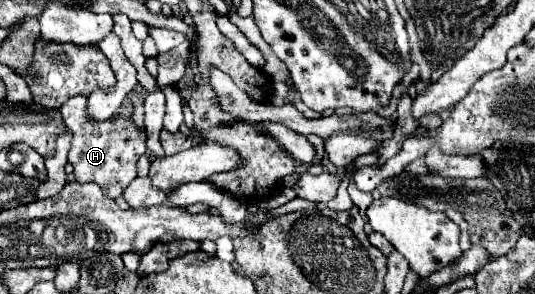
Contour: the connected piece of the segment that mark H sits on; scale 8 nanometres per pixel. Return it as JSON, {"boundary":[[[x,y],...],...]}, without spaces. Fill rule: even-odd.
{"boundary":[[[78,96],[70,98],[60,108],[64,122],[72,134],[72,148],[68,152],[68,162],[74,166],[76,182],[80,184],[94,182],[104,190],[108,198],[116,200],[122,194],[122,190],[136,178],[136,162],[146,150],[146,132],[130,120],[132,104],[124,104],[116,120],[108,118],[104,122],[94,122],[88,116],[86,102],[88,98]]]}

